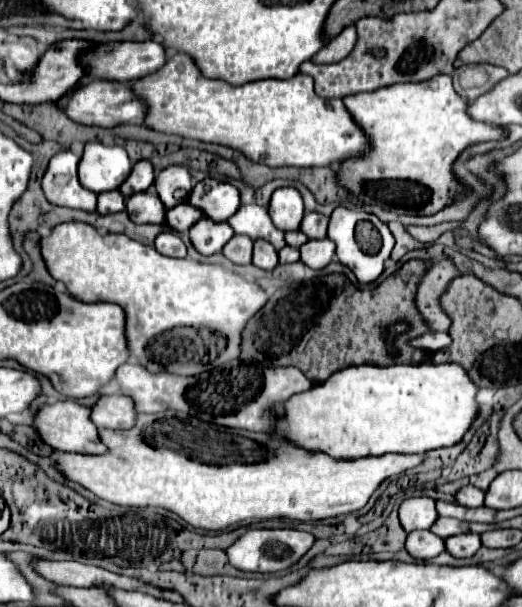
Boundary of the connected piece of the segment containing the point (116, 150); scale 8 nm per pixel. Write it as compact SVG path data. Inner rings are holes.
M99 141L87 143L79 161L79 181L95 193L119 189L129 177L131 161L127 151L119 145L103 145Z

